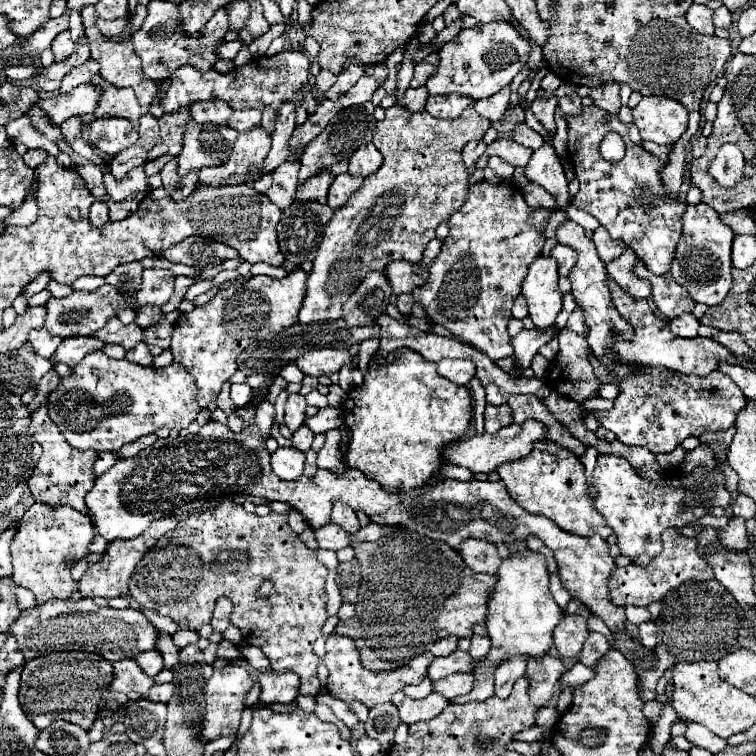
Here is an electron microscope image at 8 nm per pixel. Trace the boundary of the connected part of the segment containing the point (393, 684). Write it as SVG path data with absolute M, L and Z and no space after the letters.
M331 633L327 637L327 655L325 655L325 667L329 669L329 677L327 677L327 689L333 697L351 703L351 701L361 701L367 707L375 707L379 703L389 703L393 693L401 691L405 685L411 683L420 683L421 679L427 677L427 669L434 659L434 655L426 651L421 655L409 661L405 667L393 669L393 671L369 671L363 667L361 663L361 653L355 647L355 641L351 641L351 637L339 635L339 633Z

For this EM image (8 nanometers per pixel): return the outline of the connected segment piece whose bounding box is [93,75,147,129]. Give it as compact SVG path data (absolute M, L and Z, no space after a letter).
M99 75L93 77L93 83L103 87L103 97L95 109L95 117L125 117L131 121L133 129L139 129L139 119L143 113L147 113L147 107L137 103L135 93L131 89L107 85L107 81L103 81Z

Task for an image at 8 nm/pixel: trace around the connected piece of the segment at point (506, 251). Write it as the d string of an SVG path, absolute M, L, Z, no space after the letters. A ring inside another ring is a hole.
M479 181L459 211L449 219L449 235L441 253L429 267L429 279L411 295L433 323L443 325L453 337L469 343L489 359L499 361L513 353L507 325L511 321L511 305L521 293L523 273L527 265L541 254L545 230L555 209L529 207L521 189L507 183Z

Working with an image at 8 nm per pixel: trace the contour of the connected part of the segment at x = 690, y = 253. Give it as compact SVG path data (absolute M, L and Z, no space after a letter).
M687 205L687 211L683 213L683 235L675 251L675 259L671 263L671 275L673 279L687 287L691 297L697 303L705 303L709 307L719 305L725 295L731 289L731 241L733 231L721 223L717 211L713 211L709 205Z

